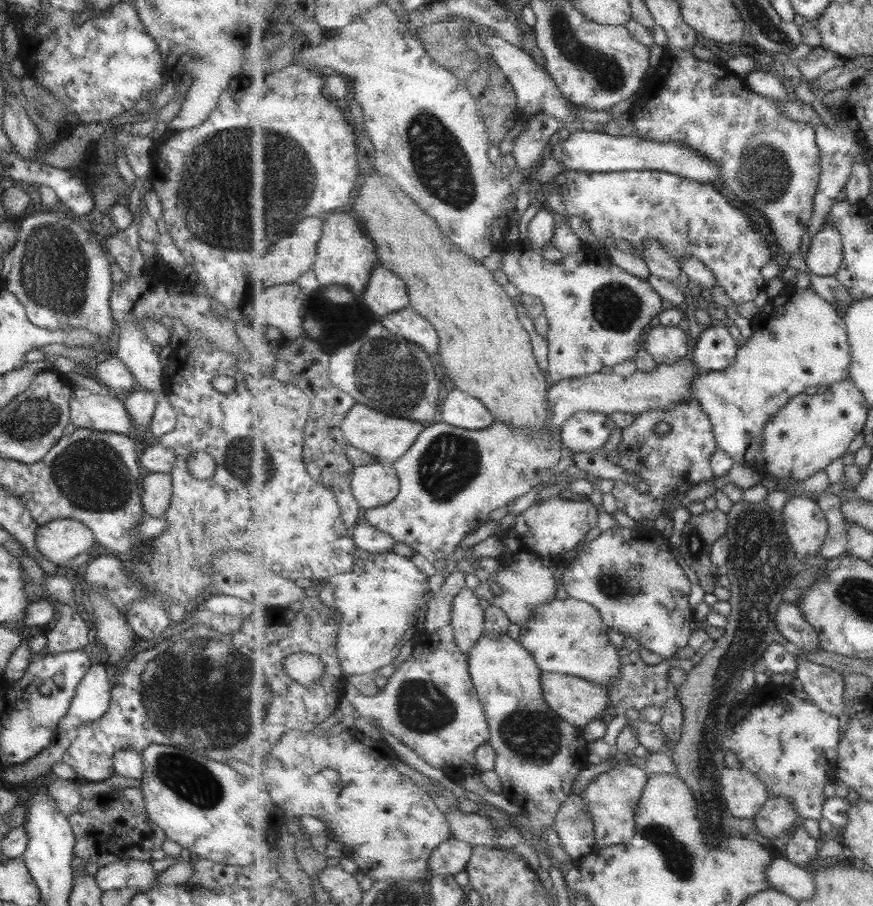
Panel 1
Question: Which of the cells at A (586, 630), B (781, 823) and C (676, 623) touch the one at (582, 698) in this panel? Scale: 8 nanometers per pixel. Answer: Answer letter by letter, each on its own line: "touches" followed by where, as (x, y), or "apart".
A: touches (578, 676)
B: apart
C: apart

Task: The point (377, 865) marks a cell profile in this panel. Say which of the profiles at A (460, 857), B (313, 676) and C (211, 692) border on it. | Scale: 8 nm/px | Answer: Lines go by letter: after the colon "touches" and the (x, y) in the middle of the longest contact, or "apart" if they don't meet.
A: touches (431, 854)
B: apart
C: touches (281, 739)

